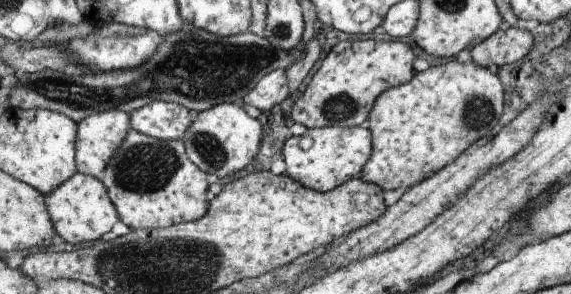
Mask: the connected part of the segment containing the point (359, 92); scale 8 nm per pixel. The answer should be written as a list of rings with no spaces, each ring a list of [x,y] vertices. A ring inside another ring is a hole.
[[[345,39],[331,48],[321,66],[293,107],[292,117],[309,128],[330,126],[362,126],[366,124],[376,100],[385,91],[412,81],[416,75],[415,51],[402,41],[374,41],[374,39]]]

